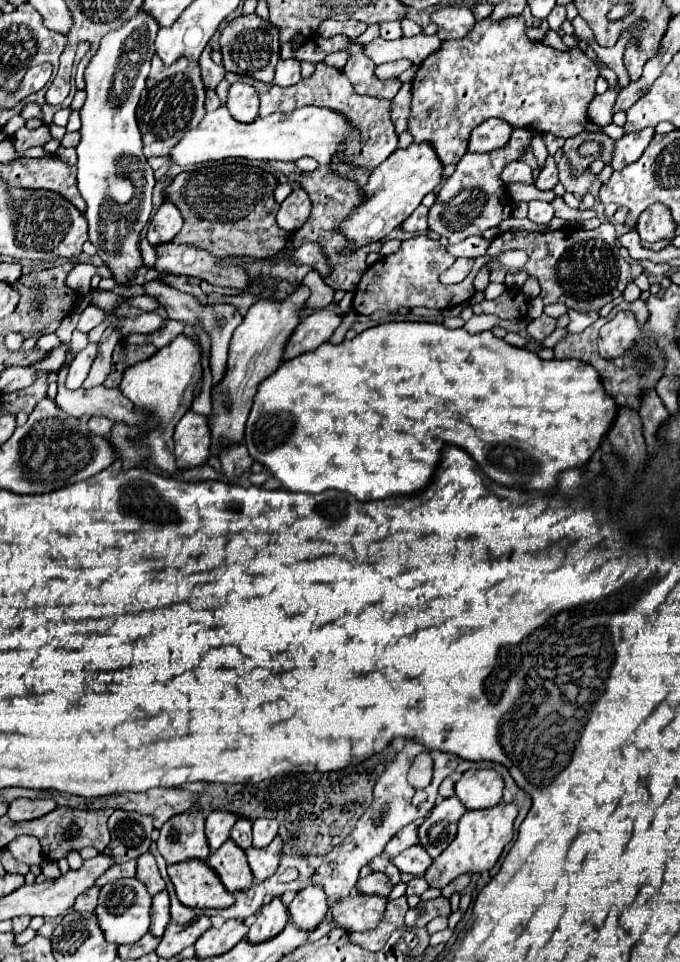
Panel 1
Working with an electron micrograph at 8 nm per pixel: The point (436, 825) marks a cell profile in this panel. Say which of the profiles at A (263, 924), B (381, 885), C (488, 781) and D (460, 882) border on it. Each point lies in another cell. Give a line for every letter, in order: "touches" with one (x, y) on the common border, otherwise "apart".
A: apart
B: apart
C: touches (461, 802)
D: apart

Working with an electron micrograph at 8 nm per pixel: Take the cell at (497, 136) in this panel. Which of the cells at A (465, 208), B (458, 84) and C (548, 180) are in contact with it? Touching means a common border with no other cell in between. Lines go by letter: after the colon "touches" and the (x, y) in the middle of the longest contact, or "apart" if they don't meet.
A: touches (495, 149)
B: touches (483, 122)
C: apart

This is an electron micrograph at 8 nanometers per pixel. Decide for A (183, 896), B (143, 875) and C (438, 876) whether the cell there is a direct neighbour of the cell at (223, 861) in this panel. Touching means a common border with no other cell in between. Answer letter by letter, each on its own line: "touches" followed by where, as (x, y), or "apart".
A: touches (218, 878)
B: apart
C: apart

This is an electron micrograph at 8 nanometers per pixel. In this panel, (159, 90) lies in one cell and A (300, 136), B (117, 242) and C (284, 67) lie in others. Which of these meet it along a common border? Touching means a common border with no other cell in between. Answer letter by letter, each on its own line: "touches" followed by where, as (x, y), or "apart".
A: touches (187, 132)
B: touches (136, 108)
C: apart

